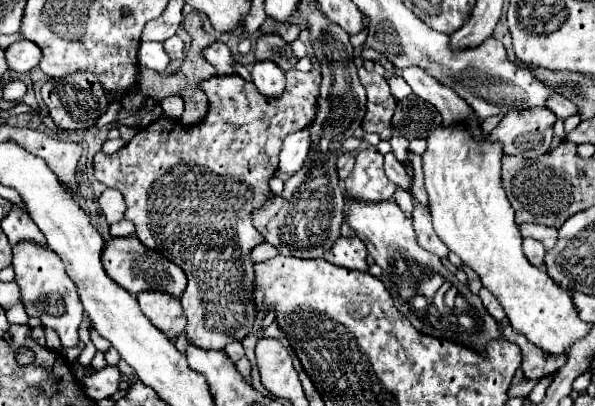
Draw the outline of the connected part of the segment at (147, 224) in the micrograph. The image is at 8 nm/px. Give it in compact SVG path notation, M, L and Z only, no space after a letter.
M290 70L286 72L286 90L284 94L276 96L276 98L268 98L262 96L256 86L252 82L246 82L244 78L240 78L238 74L232 76L212 76L208 80L200 82L200 88L204 88L204 94L208 96L208 112L206 116L194 124L194 126L182 126L178 120L174 118L166 118L162 116L160 120L154 120L152 124L148 124L146 128L142 128L124 148L120 148L114 154L104 154L102 150L96 152L94 156L94 176L96 180L100 180L102 184L116 188L122 192L124 200L126 200L126 220L134 222L136 226L136 238L146 246L152 248L160 254L164 254L168 260L172 260L174 264L178 264L180 268L184 268L186 276L188 276L188 288L182 296L182 308L184 308L184 316L188 320L186 324L186 338L190 344L194 344L196 348L204 348L204 350L224 350L224 346L232 340L242 340L244 336L248 336L252 332L254 326L254 318L256 318L256 310L254 310L254 300L252 300L252 262L250 262L250 250L264 242L264 238L256 232L256 228L252 226L252 218L250 212L258 206L264 204L266 196L270 194L268 188L268 178L276 172L276 160L278 160L278 152L280 152L280 144L284 140L284 136L296 132L296 130L304 130L310 122L312 116L316 112L316 92L318 92L318 84L320 84L320 70L310 70L310 72L298 72L298 70Z

